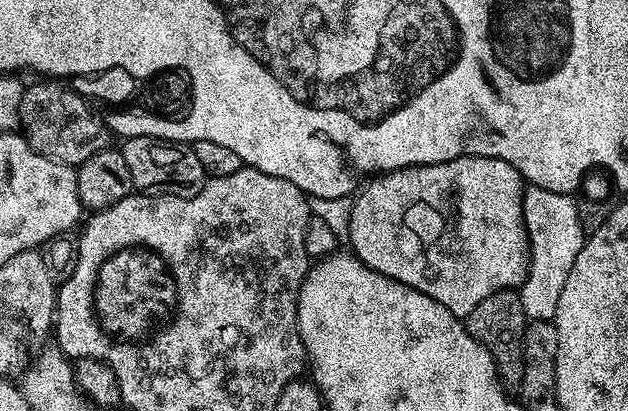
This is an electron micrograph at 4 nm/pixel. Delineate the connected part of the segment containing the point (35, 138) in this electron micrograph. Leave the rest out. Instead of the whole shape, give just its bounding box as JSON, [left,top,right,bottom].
[17,83,109,167]

